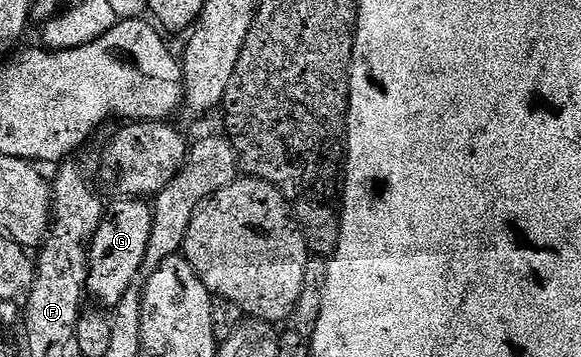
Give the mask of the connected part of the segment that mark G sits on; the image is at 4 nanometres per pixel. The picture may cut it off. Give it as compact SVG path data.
M143 198L129 199L133 200L115 200L106 205L103 221L97 226L87 249L87 292L90 299L92 296L96 300L92 300L96 305L107 310L114 310L121 298L125 298L125 290L129 290L141 276L151 233L152 205Z

